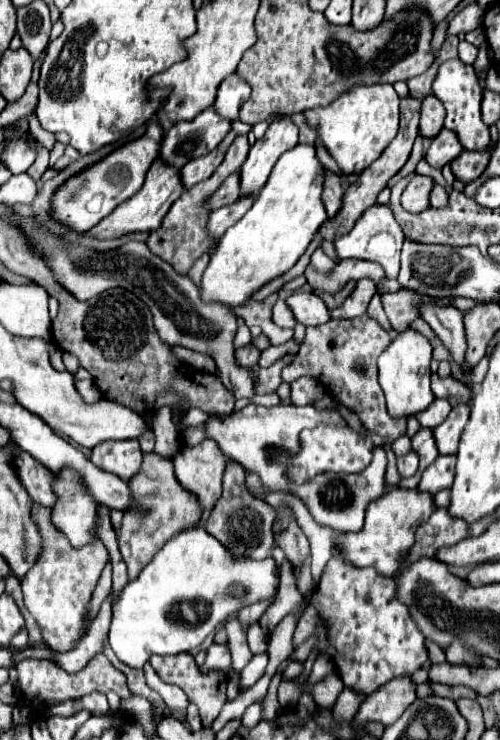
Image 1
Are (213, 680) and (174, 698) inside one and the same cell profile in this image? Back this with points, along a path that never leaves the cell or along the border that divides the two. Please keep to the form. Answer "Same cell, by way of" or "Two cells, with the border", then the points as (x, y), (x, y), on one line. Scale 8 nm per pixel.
Two cells, with the border (149, 661), (158, 677), (164, 683), (180, 687), (188, 696), (190, 702)

